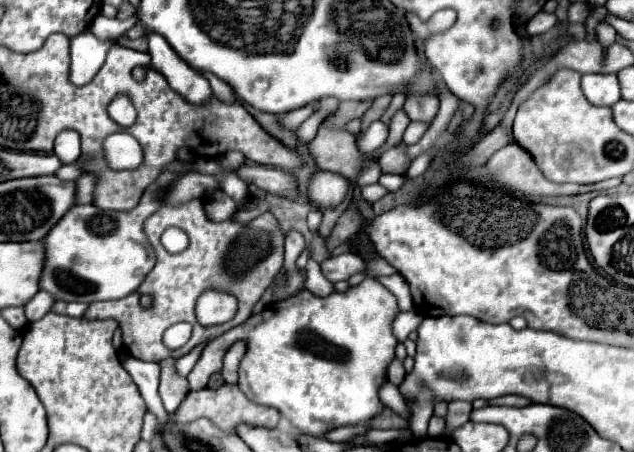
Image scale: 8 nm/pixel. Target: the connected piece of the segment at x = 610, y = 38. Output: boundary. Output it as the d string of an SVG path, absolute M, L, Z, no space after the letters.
M599 23L597 29L595 29L595 33L597 33L597 41L599 41L599 43L605 43L605 45L615 43L617 33L615 33L615 29L613 29L609 23Z

